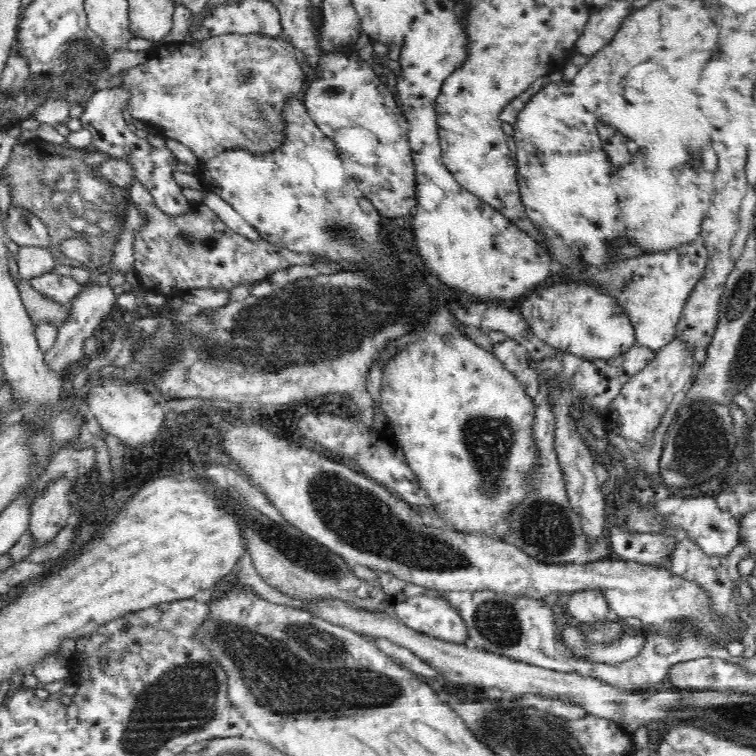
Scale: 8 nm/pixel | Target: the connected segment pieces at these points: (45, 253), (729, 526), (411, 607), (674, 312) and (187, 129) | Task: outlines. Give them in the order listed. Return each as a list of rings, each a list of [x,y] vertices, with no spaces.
[[[39,246],[20,247],[15,260],[21,278],[27,281],[30,278],[40,276],[40,274],[51,272],[52,268],[56,266],[56,260],[49,246],[48,248],[40,248]]]
[[[694,498],[684,500],[678,510],[672,514],[664,515],[662,529],[658,534],[691,538],[708,556],[719,556],[724,558],[730,554],[739,540],[739,517],[730,511],[722,510],[718,507],[715,498]]]
[[[418,594],[393,610],[401,623],[425,636],[456,644],[465,644],[469,638],[461,614],[441,598]]]
[[[698,236],[694,242],[683,244],[667,251],[646,253],[639,257],[624,259],[624,262],[614,262],[614,264],[598,266],[591,280],[602,288],[607,288],[608,294],[613,296],[624,309],[624,312],[627,313],[629,321],[635,330],[636,343],[645,346],[649,350],[658,352],[674,340],[675,328],[684,305],[690,293],[694,290],[696,283],[701,279],[706,265],[707,250],[703,245],[701,237]]]
[[[224,33],[199,43],[174,43],[156,58],[126,69],[121,86],[129,90],[127,110],[162,136],[187,146],[206,162],[232,150],[266,154],[283,141],[285,100],[295,97],[304,73],[288,37]]]

